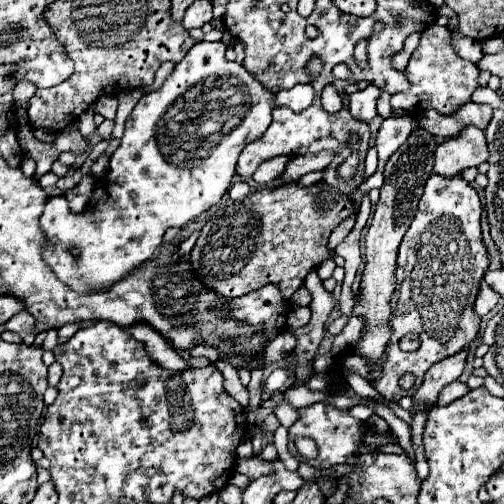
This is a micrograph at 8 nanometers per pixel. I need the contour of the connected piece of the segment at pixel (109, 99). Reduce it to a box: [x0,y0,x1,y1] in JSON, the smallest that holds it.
[93,94,117,120]

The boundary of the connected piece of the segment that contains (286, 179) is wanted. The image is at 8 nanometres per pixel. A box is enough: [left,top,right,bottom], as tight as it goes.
[279,152,331,184]

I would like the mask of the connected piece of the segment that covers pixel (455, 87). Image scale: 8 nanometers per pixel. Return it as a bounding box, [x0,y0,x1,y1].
[391,26,479,114]

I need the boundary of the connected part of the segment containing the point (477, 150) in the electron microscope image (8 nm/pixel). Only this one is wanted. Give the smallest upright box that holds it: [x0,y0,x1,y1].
[435,126,489,176]

